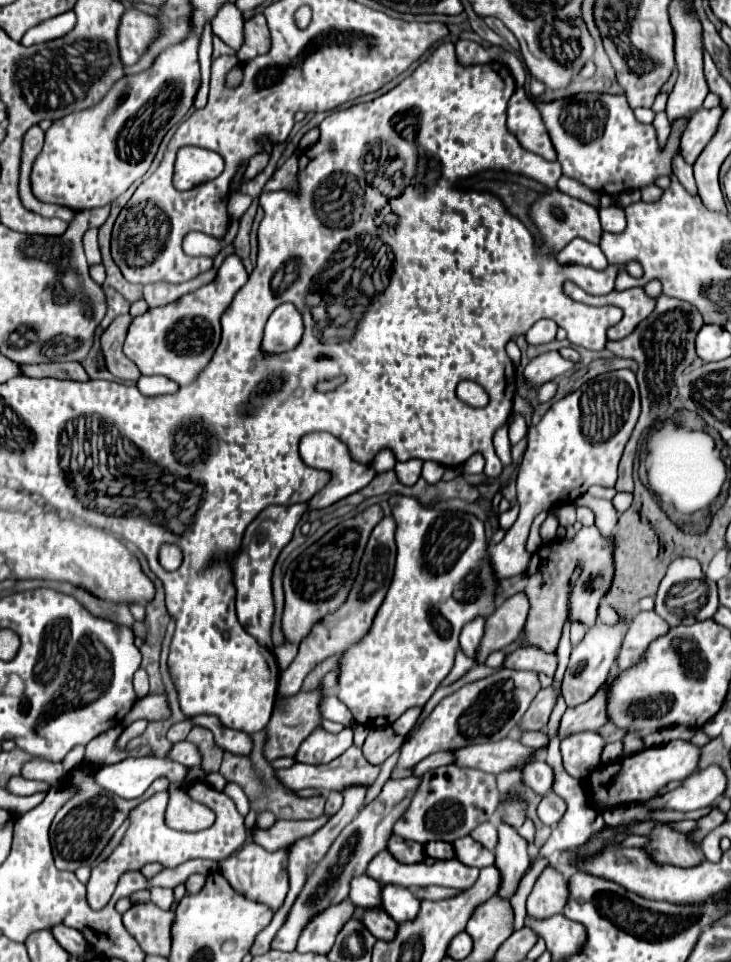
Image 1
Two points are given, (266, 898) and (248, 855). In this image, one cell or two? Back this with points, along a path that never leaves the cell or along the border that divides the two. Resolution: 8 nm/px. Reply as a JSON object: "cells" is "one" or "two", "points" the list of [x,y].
{"cells":"one","points":[[257,851]]}

